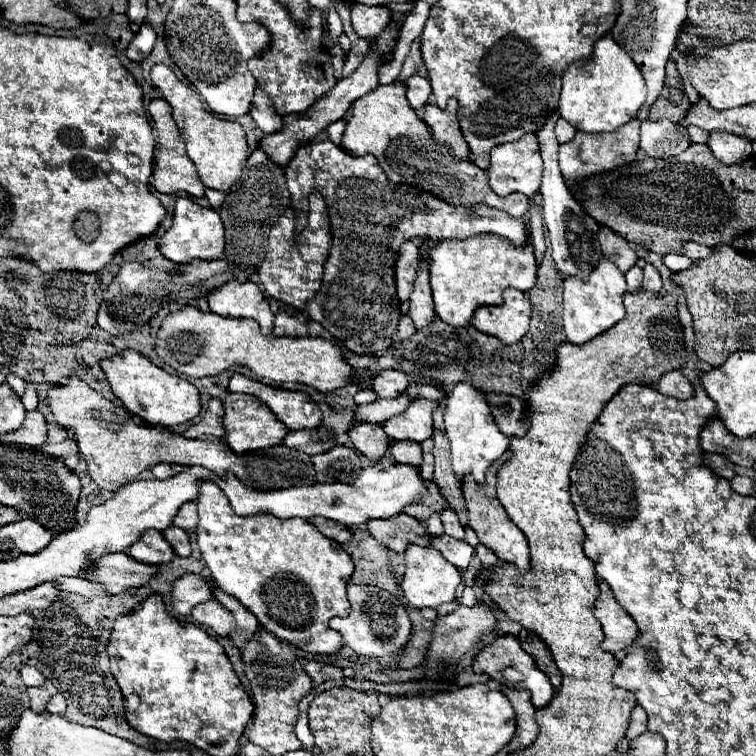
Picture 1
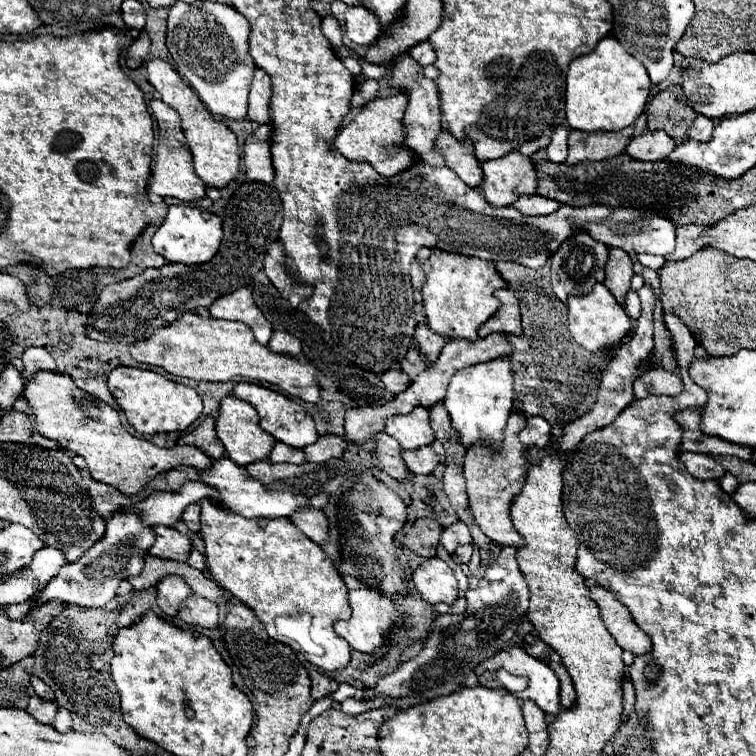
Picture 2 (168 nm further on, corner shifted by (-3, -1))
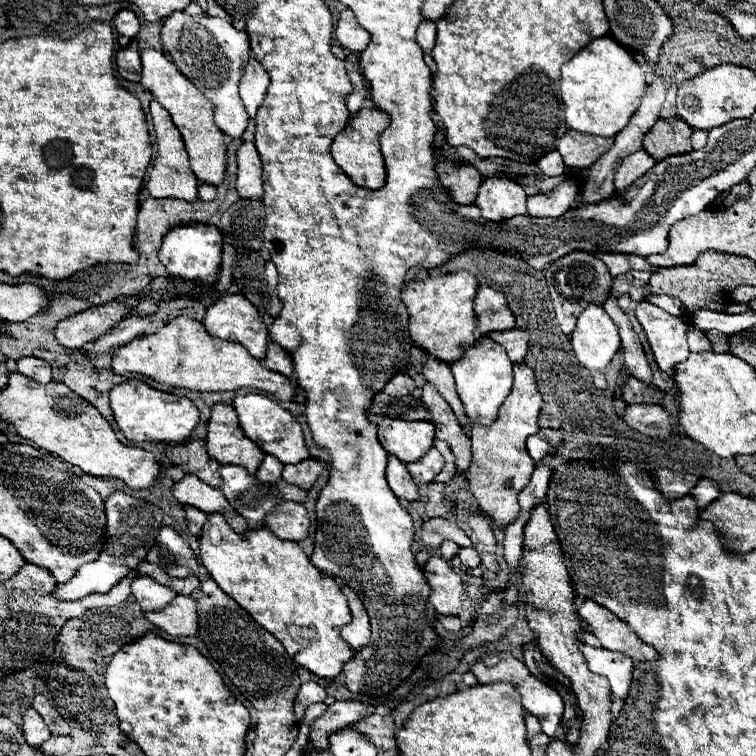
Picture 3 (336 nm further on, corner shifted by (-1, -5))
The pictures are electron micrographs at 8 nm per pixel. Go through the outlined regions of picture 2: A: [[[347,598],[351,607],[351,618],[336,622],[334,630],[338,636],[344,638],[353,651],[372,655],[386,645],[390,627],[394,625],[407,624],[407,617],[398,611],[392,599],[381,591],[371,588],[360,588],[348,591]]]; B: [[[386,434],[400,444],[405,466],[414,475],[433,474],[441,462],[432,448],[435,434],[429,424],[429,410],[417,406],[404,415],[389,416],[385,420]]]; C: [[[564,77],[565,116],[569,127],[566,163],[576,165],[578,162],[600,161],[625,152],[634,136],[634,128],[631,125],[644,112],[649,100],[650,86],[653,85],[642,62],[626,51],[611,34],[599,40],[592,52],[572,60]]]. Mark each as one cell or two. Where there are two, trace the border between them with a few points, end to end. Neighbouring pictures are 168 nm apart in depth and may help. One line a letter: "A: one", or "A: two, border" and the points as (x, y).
A: one
B: two, border (430, 445), (416, 449), (403, 451)
C: two, border (630, 125), (617, 130), (583, 131), (581, 129), (569, 129)

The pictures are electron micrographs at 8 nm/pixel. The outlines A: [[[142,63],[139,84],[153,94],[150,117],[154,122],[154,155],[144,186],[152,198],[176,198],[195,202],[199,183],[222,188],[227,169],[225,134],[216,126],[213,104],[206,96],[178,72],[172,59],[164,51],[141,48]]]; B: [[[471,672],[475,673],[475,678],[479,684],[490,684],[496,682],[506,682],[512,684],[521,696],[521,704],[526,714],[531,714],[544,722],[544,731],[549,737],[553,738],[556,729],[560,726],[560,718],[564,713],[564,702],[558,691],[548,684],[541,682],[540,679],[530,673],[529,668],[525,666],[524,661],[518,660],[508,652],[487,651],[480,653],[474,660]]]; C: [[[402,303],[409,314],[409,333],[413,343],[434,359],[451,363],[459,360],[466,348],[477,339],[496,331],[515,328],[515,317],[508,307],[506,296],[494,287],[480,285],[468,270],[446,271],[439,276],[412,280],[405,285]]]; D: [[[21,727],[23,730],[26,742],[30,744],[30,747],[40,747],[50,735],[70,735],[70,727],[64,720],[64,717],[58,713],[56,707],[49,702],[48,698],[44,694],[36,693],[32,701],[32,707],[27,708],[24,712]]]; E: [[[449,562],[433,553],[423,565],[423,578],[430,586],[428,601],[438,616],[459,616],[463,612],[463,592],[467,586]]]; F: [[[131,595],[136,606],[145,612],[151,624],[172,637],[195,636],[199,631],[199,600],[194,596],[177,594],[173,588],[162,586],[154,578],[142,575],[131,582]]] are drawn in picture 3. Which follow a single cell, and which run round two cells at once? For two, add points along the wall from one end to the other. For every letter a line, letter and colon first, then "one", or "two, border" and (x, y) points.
A: two, border (153, 99), (165, 109), (171, 121), (180, 132), (187, 152), (190, 169), (199, 182)
B: one
C: two, border (480, 285), (473, 300), (473, 309), (476, 316), (473, 334), (477, 338)
D: two, border (32, 707), (43, 719), (51, 734)
E: one
F: two, border (178, 595), (161, 609), (145, 612)

